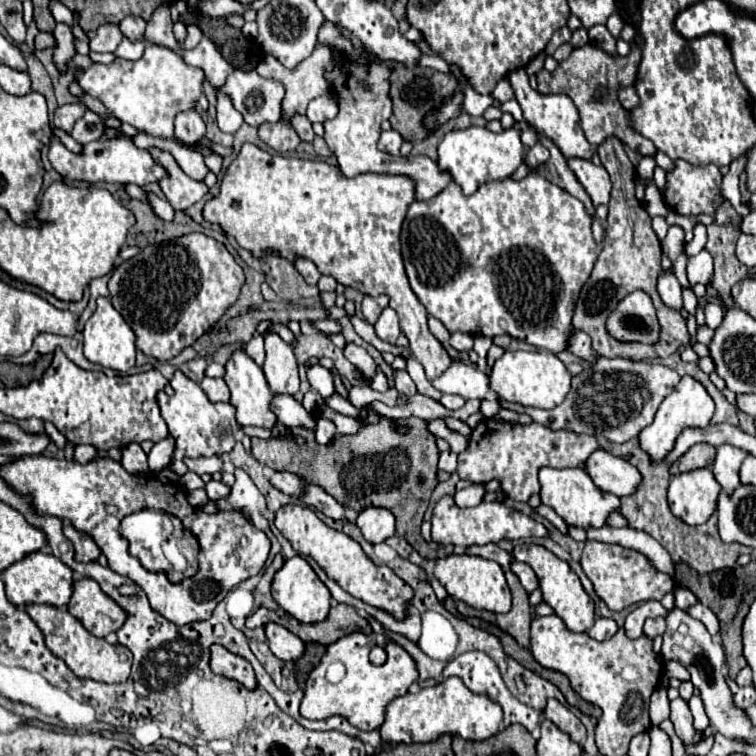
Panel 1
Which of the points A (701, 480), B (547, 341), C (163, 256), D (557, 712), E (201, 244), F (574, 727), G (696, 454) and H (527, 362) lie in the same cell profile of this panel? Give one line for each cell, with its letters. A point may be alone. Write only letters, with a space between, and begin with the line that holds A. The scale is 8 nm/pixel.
A
B
C E
D F
G
H

